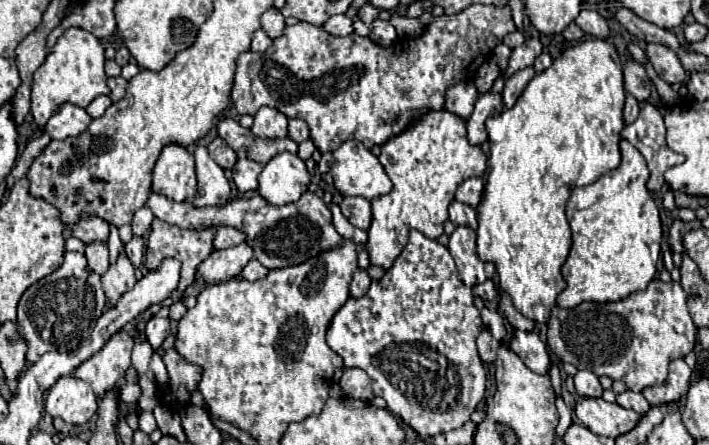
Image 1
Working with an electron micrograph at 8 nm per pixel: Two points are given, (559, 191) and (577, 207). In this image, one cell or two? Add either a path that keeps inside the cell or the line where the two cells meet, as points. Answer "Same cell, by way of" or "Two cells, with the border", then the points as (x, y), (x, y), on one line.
Two cells, with the border (565, 261), (570, 253), (572, 243), (571, 226), (565, 213), (566, 204), (572, 195), (572, 190), (593, 184), (600, 176), (607, 174), (615, 168)

